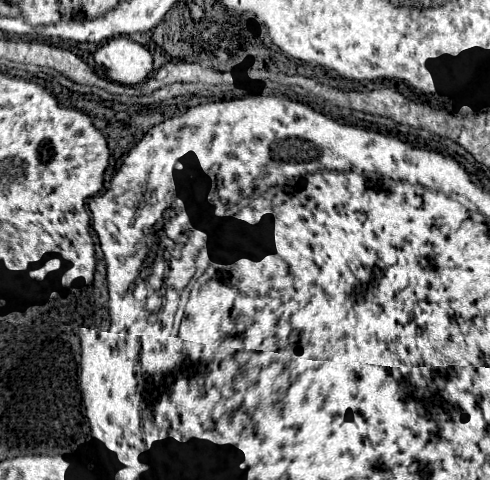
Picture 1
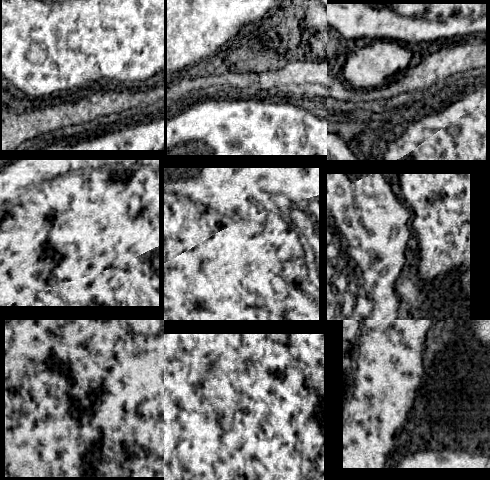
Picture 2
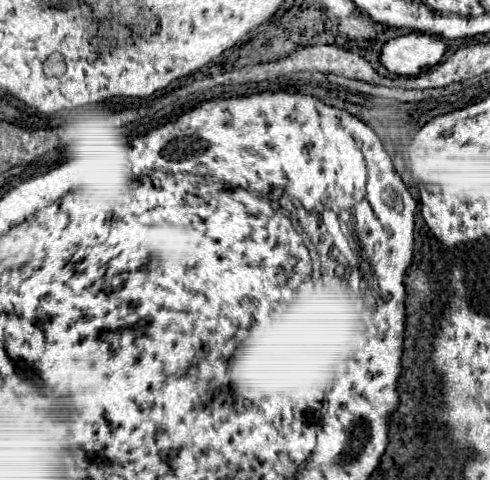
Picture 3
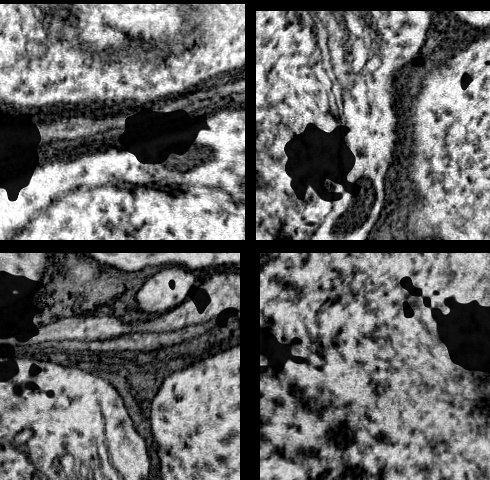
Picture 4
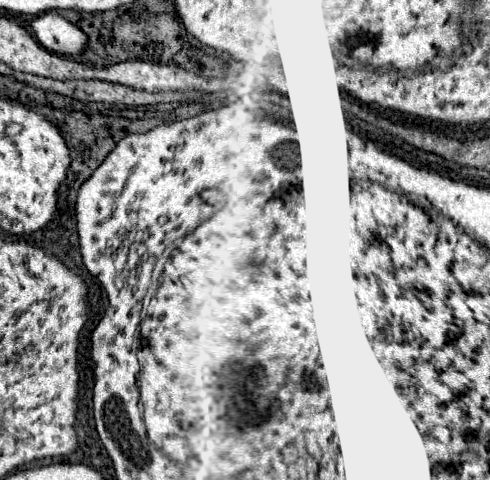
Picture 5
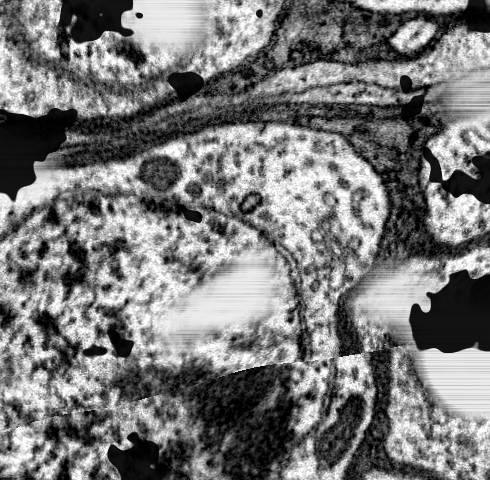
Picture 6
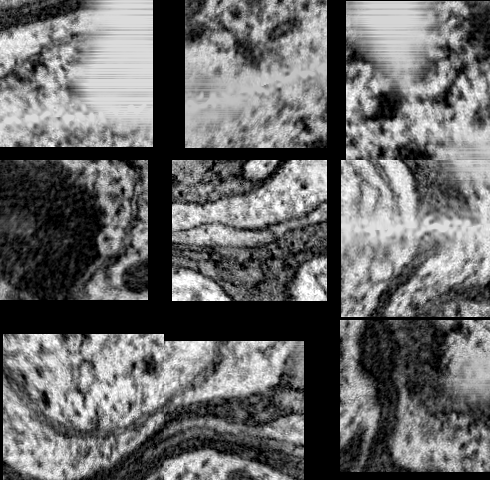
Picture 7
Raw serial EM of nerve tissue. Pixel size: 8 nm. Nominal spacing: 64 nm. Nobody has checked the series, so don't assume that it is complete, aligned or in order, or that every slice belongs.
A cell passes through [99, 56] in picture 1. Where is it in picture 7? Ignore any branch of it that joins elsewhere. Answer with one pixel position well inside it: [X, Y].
[262, 165]

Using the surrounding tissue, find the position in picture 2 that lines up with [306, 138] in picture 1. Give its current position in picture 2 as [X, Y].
[186, 143]

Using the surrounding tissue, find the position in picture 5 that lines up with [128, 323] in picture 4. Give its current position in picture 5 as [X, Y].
[104, 71]

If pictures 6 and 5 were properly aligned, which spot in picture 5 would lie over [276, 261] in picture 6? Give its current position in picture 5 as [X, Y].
[177, 259]

